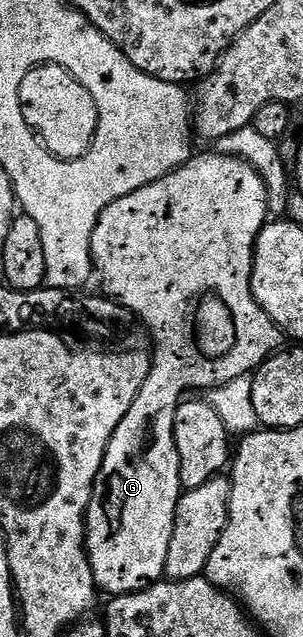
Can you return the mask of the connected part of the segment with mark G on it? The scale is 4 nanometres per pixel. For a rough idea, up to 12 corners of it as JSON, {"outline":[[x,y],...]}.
{"outline":[[189,159],[91,236],[147,380],[85,513],[98,591],[165,578],[188,390],[283,346],[251,164]]}

